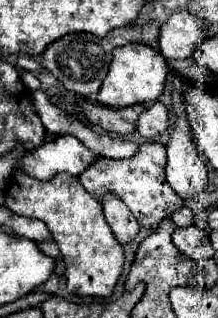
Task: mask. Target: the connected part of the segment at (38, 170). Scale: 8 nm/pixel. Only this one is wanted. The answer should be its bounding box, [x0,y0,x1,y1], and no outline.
[17,135,101,179]

